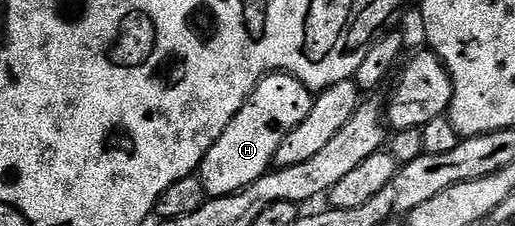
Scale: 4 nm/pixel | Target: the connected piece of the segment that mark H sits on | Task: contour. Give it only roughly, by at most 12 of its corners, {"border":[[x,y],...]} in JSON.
{"border":[[264,77],[198,175],[234,196],[273,167],[310,114],[313,89]]}

